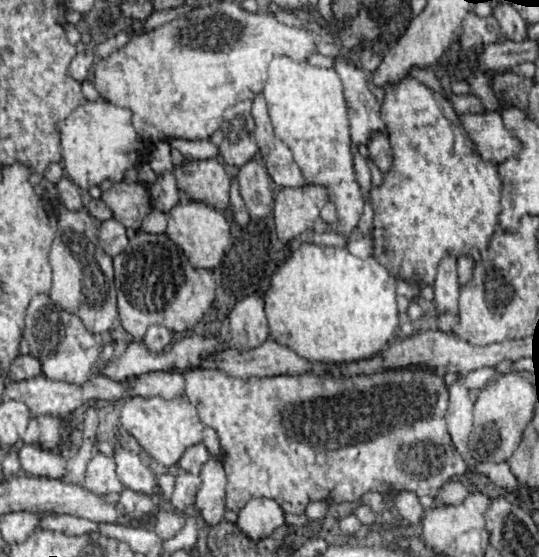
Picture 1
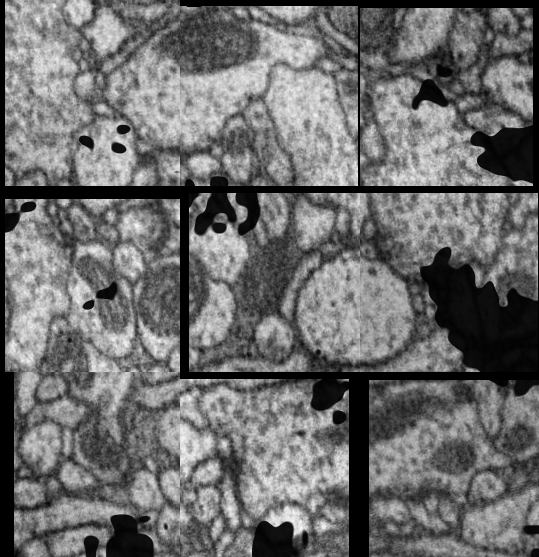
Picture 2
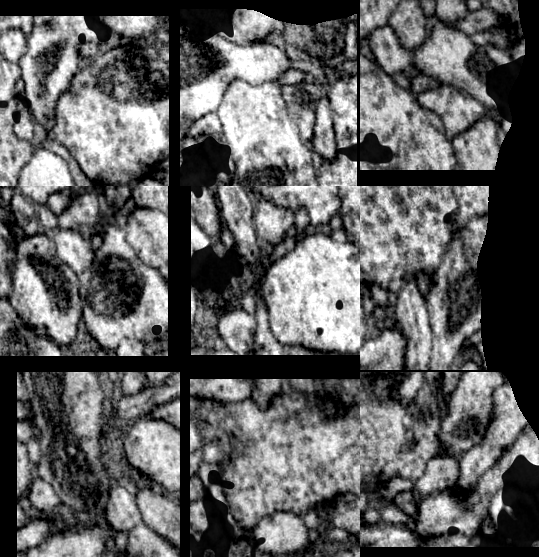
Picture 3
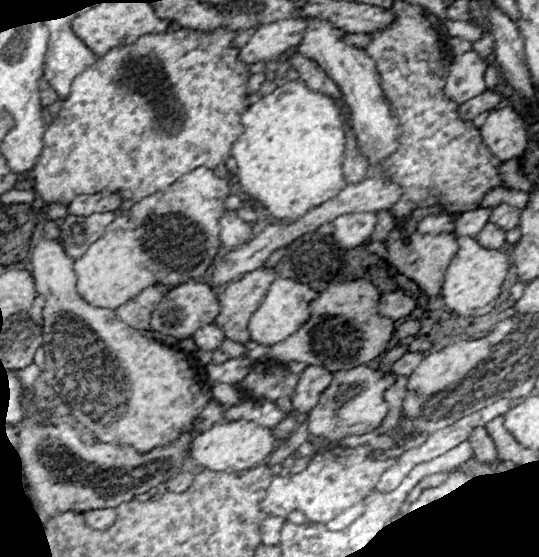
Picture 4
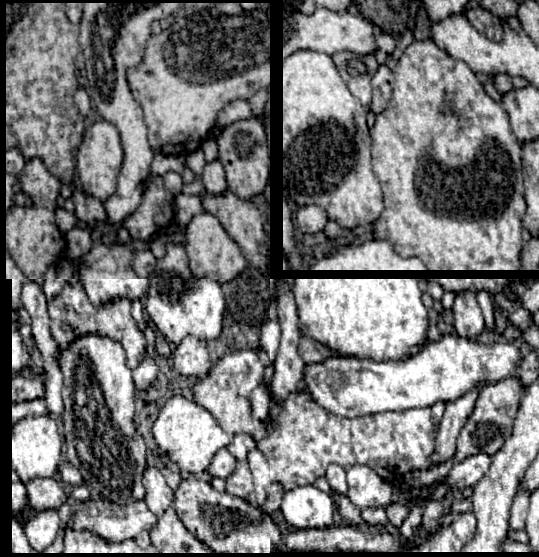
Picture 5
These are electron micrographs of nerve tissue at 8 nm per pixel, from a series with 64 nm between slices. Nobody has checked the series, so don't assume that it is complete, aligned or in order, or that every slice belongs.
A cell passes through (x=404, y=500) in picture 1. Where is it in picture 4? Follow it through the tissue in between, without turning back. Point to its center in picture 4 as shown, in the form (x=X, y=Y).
(x=460, y=10)

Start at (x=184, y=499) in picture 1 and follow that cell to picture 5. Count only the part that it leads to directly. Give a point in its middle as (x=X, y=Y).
(x=240, y=484)

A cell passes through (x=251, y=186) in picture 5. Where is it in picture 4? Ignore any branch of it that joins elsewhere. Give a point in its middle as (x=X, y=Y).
(x=188, y=306)

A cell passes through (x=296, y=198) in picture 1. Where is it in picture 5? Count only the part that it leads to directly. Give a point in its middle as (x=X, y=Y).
(x=312, y=220)

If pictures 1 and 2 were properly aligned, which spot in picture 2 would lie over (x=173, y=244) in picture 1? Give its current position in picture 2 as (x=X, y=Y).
(x=193, y=259)

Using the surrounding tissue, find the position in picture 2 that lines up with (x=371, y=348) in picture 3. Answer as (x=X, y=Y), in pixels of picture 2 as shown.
(x=421, y=348)

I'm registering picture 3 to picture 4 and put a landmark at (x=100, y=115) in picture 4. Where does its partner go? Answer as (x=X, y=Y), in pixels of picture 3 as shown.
(x=393, y=127)

